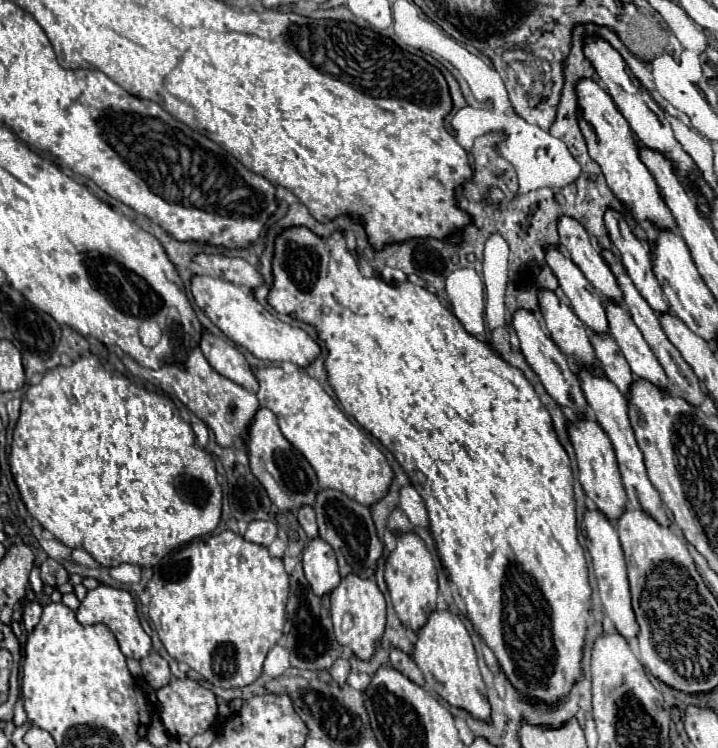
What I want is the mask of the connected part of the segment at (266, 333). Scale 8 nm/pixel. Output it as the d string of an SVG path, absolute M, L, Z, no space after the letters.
M194 276L192 294L198 308L212 320L212 324L216 324L236 346L248 350L260 360L292 362L298 368L306 368L316 360L316 356L320 356L320 346L302 328L280 322L264 306L260 306L252 294L232 282L210 276Z

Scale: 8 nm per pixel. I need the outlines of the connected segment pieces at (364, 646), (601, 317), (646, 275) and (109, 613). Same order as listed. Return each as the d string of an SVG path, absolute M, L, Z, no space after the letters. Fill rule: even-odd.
M354 574L342 578L340 586L334 588L332 594L330 594L330 604L332 604L330 610L332 610L334 634L336 634L338 644L350 648L356 658L360 658L364 662L370 662L374 658L374 648L380 642L380 638L384 634L384 628L386 628L386 602L384 602L382 592L376 586L376 580L374 578L362 580L358 576L354 576ZM346 612L352 614L352 618L354 618L352 628L342 626Z
M548 248L546 260L558 278L560 288L568 296L576 316L588 326L588 330L606 334L608 332L606 298L598 290L594 290L594 286L586 280L586 276L580 272L580 268L568 256L564 256L560 250Z
M608 210L604 220L606 220L606 228L608 228L608 234L610 234L610 240L612 240L614 248L618 250L620 260L626 266L628 276L632 278L632 282L638 288L638 292L642 294L642 298L650 304L650 308L654 312L658 312L658 314L670 312L670 306L664 300L662 288L660 288L660 284L658 284L658 280L654 276L650 252L630 232L626 220L618 212Z
M100 584L94 590L88 590L86 598L80 602L80 608L76 610L76 616L78 616L78 622L84 624L84 626L106 624L112 630L112 634L116 636L116 640L120 644L120 650L122 650L122 654L126 658L142 660L152 650L152 640L140 626L140 620L138 620L138 614L136 614L136 606L134 606L134 598L126 590L116 590L116 588L104 586L104 584Z

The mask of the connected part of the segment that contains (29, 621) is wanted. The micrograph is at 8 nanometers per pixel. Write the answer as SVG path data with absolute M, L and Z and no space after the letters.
M24 602L22 604L22 614L24 614L24 628L30 634L36 624L40 622L40 614L42 614L42 606L36 602Z

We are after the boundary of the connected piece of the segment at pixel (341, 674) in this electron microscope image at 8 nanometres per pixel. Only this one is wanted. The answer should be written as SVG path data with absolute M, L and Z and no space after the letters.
M338 658L338 660L334 662L334 666L330 668L330 676L332 676L340 686L346 682L348 674L350 674L350 662L348 662L346 658Z

